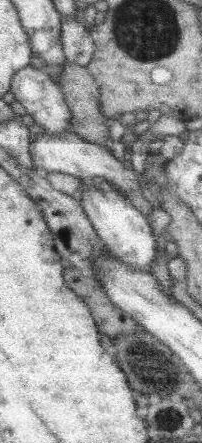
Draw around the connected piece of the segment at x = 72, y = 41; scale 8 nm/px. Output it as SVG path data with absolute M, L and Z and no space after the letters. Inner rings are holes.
M63 16L63 48L65 56L71 63L77 63L89 67L93 62L97 45L93 43L91 29L89 29L82 19L75 16Z

